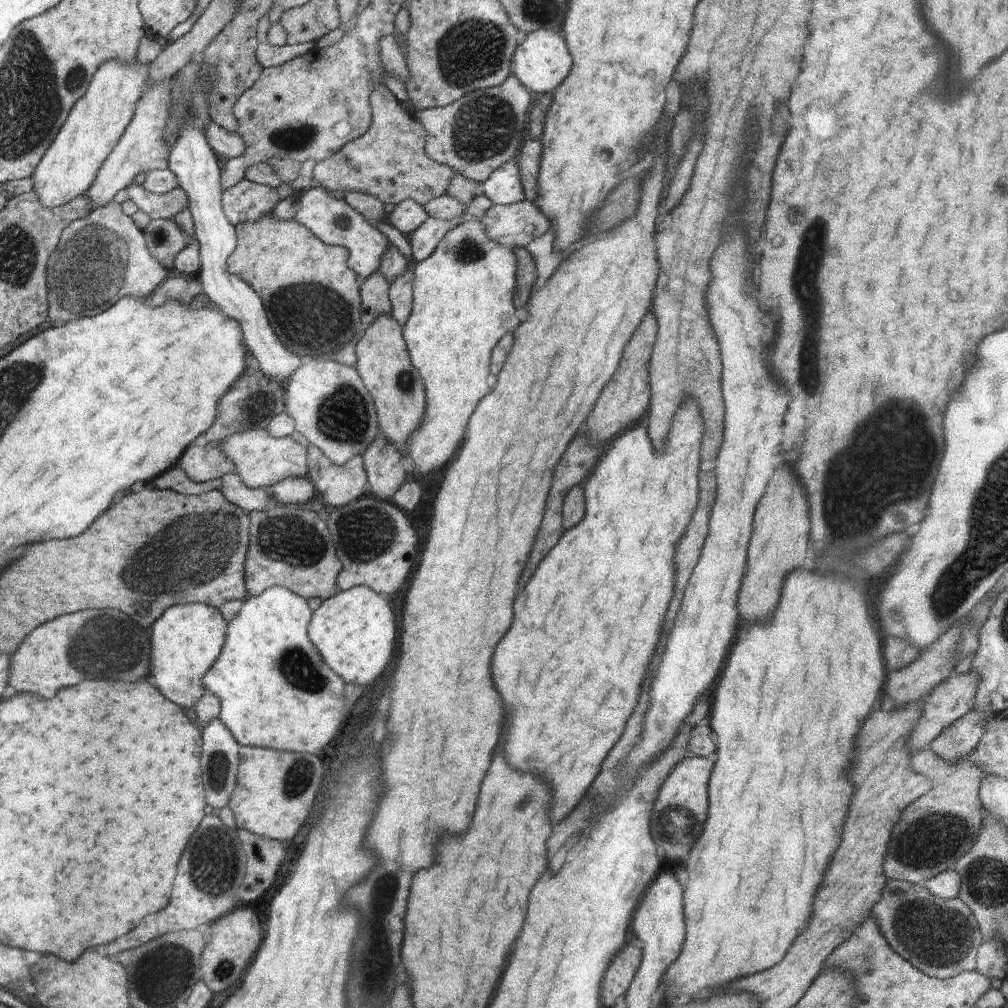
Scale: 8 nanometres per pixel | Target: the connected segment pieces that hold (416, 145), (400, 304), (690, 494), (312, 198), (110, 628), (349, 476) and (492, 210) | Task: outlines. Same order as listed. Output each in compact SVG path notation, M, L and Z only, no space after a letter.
M384 83L374 84L369 103L372 105L372 126L364 135L346 143L330 158L318 161L313 168L313 179L326 190L340 190L344 194L348 191L362 191L374 195L384 205L397 205L410 199L424 206L426 202L445 194L456 173L448 165L432 160L425 152L428 133L422 124L415 119L413 114L407 113L402 108L402 103L386 88Z
M414 262L398 275L390 283L390 296L393 299L393 317L398 320L402 326L408 320L413 305L413 278Z
M688 402L684 406L684 410L680 410L678 416L674 416L674 424L672 424L672 430L670 430L670 436L666 442L668 452L664 452L664 454L654 454L654 446L650 444L646 427L630 427L632 428L626 429L609 446L605 446L604 454L596 464L595 471L588 476L583 489L586 520L582 520L582 524L564 531L564 536L559 540L557 546L541 560L542 568L538 568L538 572L534 572L534 580L530 580L530 584L526 584L526 588L522 592L524 596L518 596L518 604L514 604L514 628L510 628L510 636L506 636L506 640L502 640L502 648L498 648L498 656L494 656L494 686L498 688L498 692L502 692L502 700L506 700L506 714L508 714L504 746L502 746L506 762L520 772L540 774L550 784L552 794L554 794L550 818L554 822L560 822L562 818L570 816L574 806L584 798L584 794L588 792L588 788L592 786L594 778L600 772L602 760L612 750L612 746L618 742L618 738L624 730L624 724L630 718L630 714L638 702L640 684L646 674L650 656L656 648L660 624L664 620L664 614L666 614L666 608L668 608L673 594L672 590L674 590L674 546L680 540L682 532L686 530L686 526L692 518L694 506L698 504L702 420L698 416L696 404Z
M310 187L297 198L300 206L292 220L306 225L324 244L349 249L348 265L357 273L359 280L367 279L374 271L378 271L382 255L390 242L383 233L372 227L357 209L352 208L345 199L336 199L320 187Z
M84 610L60 616L58 620L43 624L32 634L26 635L24 642L9 658L8 683L18 692L52 698L58 688L74 686L78 684L78 680L120 678L126 682L136 682L148 674L150 631L140 628L122 612L118 612L116 630L116 610Z
M309 445L308 464L308 478L313 482L318 504L342 506L369 493L361 455L354 455L348 463L337 465L318 447Z
M526 198L509 205L492 205L480 221L494 242L511 249L526 248L552 226L549 217Z

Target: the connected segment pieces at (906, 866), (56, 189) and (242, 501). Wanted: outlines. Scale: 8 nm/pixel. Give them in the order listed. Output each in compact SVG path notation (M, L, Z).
M930 748L910 756L913 771L930 779L932 786L902 811L895 828L890 831L889 848L883 862L887 879L924 885L937 874L954 870L954 864L974 846L987 816L978 796L985 775L975 765L976 758L977 754L972 751L957 761L948 762Z
M111 59L106 63L106 68L98 72L94 88L90 88L90 92L86 91L70 109L64 126L60 128L32 173L33 191L42 206L60 207L85 195L89 190L98 169L134 116L147 82L148 69L149 65L140 65L138 61L126 65L117 59Z
M236 472L224 475L221 479L221 491L224 495L248 512L251 511L264 511L269 502L269 489L264 487L252 488L246 486L240 475Z

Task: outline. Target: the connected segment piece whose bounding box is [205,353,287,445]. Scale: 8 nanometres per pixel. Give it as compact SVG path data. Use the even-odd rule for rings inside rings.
M249 353L244 375L222 398L220 407L217 408L217 418L214 419L209 430L205 432L205 436L212 444L219 445L225 442L226 437L234 433L266 429L274 416L285 412L286 397L285 384L274 377L266 375L257 358Z

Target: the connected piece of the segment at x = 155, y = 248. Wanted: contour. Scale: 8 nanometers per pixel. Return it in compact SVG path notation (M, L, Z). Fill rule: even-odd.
M151 219L145 236L149 251L166 268L173 268L175 256L188 244L187 236L173 219Z

